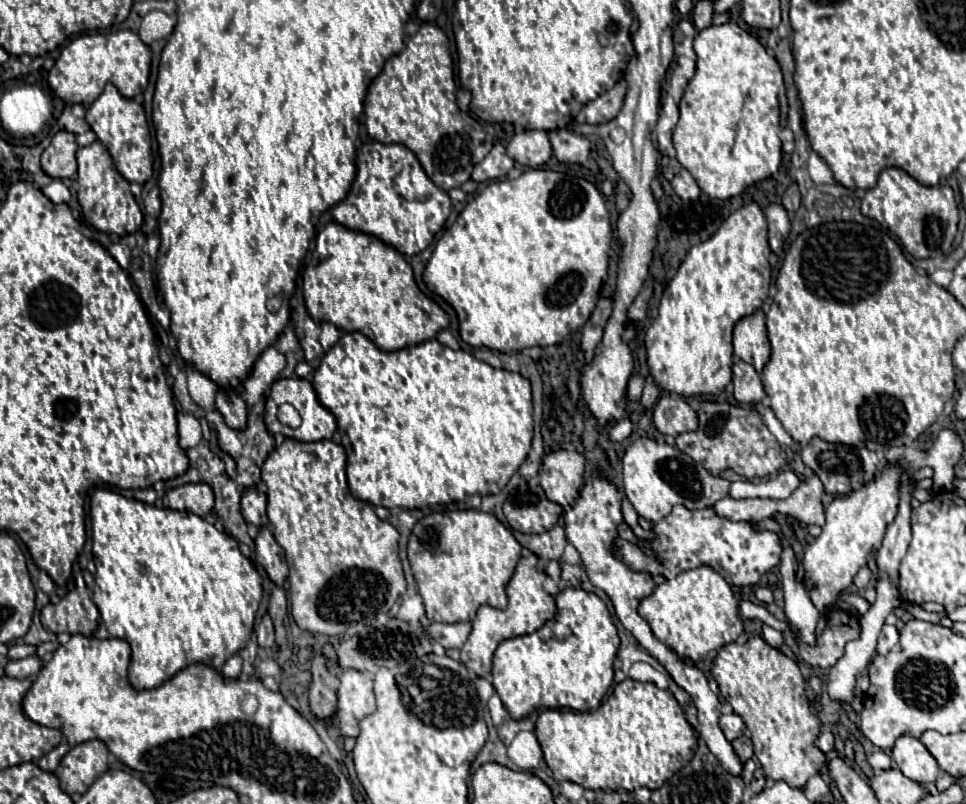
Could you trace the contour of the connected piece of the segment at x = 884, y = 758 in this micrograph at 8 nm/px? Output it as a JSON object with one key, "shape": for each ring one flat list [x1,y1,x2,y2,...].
{"shape":[[875,752,875,754,871,754,869,758,869,764,873,766,873,770,889,770,893,764,891,764,891,760,889,760,889,756,885,754,885,752]]}

